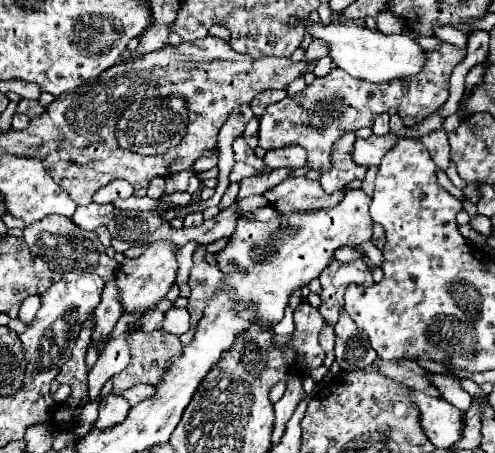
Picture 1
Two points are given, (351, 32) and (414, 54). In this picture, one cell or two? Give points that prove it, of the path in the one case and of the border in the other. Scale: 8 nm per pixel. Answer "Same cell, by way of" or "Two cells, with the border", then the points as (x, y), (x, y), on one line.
Same cell, by way of (383, 44)

